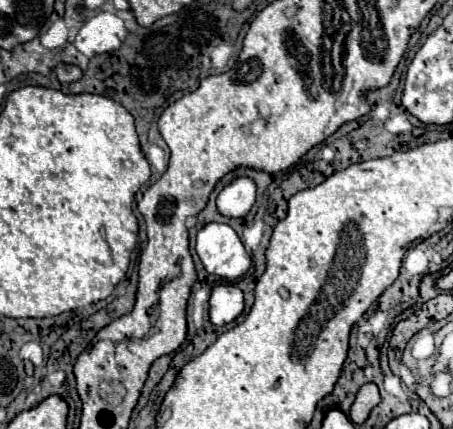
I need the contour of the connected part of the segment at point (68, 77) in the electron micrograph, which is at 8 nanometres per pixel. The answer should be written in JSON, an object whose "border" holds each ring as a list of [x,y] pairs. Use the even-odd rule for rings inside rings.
{"border":[[[60,64],[54,68],[54,72],[62,84],[72,84],[72,82],[82,78],[82,70],[78,66],[72,66],[72,64]]]}

